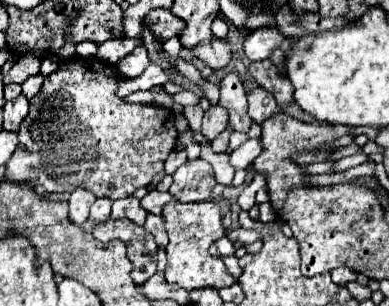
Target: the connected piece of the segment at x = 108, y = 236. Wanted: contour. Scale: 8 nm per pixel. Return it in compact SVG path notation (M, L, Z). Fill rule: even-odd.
M108 220L92 230L100 242L122 240L128 248L128 258L134 266L132 278L136 284L144 284L156 272L156 240L144 228L130 224L130 220Z

